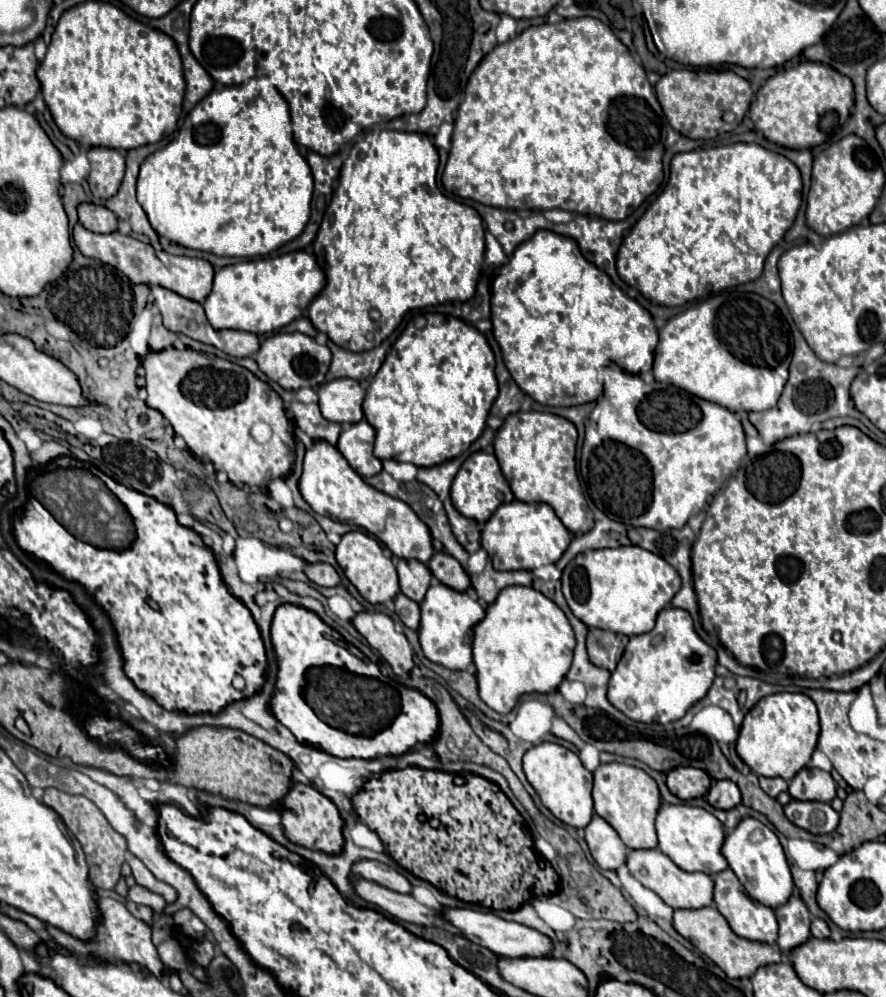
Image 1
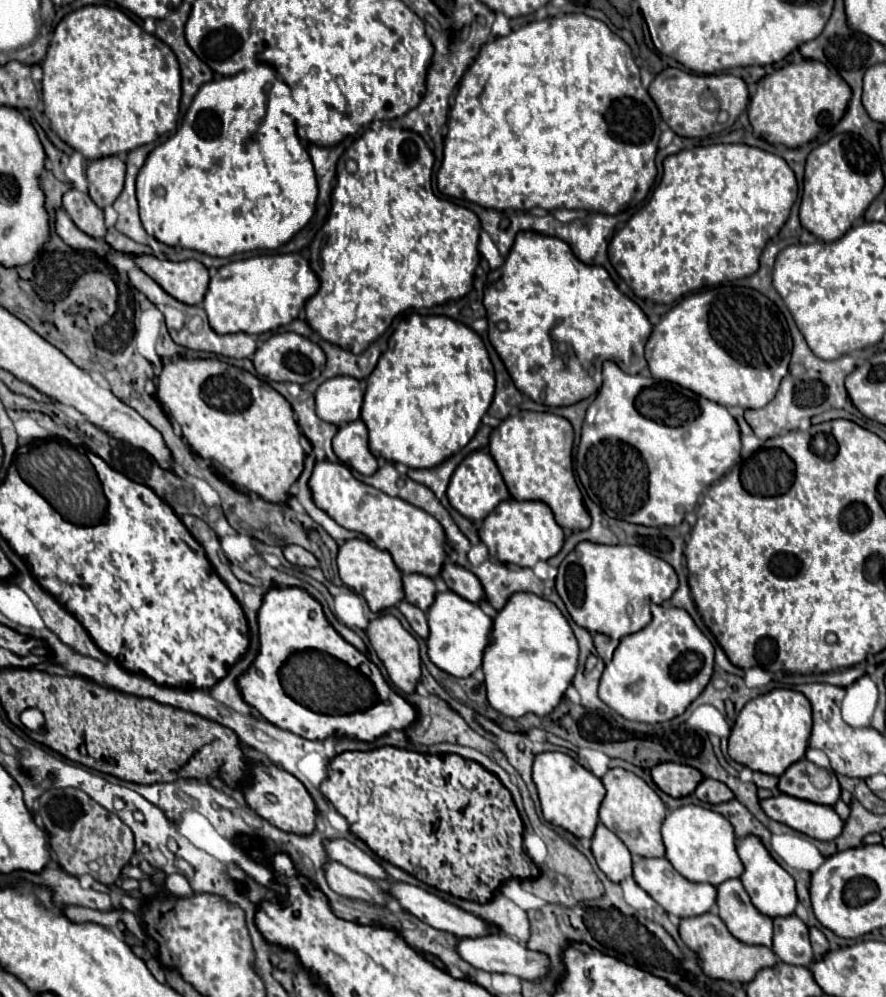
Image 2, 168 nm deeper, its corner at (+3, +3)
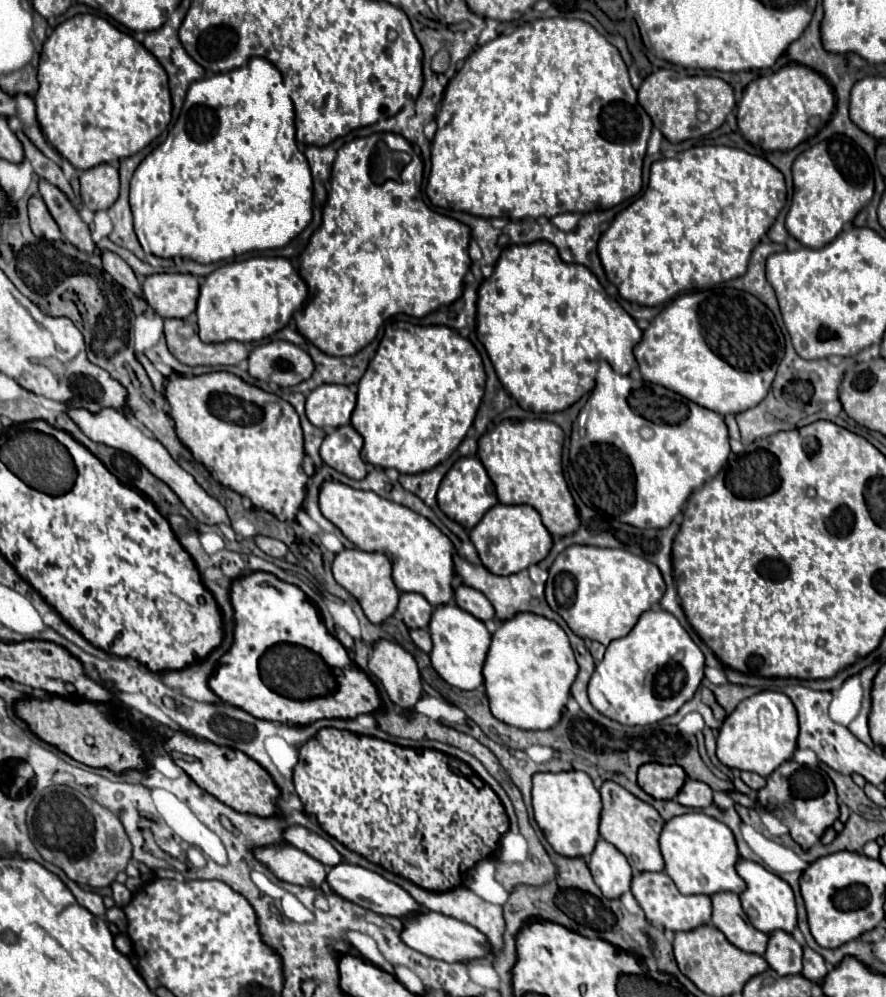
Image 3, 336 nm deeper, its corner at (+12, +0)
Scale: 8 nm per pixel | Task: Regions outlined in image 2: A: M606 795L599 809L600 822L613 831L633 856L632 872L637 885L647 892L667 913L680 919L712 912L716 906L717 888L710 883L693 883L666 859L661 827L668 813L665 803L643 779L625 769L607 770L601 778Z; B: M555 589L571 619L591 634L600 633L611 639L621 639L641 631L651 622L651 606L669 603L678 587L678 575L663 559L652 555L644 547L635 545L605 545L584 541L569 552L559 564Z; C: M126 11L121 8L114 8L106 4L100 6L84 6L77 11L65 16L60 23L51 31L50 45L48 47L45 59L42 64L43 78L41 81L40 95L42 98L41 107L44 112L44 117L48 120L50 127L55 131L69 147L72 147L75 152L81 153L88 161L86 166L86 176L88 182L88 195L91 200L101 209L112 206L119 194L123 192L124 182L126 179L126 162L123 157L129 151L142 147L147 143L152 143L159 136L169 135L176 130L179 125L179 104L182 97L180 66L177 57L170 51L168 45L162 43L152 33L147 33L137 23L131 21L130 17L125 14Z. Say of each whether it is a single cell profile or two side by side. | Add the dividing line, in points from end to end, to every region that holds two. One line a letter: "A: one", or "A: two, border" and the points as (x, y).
A: two, border (663, 856), (648, 857), (633, 857)
B: one
C: two, border (120, 156), (112, 154), (88, 162)

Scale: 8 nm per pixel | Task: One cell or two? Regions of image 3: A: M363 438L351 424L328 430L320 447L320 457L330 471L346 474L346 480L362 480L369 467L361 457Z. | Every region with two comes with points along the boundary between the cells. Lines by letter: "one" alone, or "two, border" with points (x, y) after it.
A: one

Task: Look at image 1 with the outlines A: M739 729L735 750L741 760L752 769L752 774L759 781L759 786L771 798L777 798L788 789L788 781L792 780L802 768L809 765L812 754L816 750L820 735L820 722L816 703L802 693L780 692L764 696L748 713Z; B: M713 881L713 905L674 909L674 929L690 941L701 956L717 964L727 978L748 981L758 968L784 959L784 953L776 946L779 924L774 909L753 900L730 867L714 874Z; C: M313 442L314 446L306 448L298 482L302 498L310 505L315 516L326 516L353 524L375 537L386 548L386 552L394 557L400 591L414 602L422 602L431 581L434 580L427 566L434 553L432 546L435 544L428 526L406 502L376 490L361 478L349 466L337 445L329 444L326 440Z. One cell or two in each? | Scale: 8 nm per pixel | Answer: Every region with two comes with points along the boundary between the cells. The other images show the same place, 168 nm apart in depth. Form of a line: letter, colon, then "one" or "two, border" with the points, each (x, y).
A: two, border (756, 776), (758, 774), (780, 776), (787, 781)
B: two, border (713, 904), (737, 935), (775, 945)
C: two, border (394, 558), (396, 556), (406, 559), (415, 558), (426, 564)

